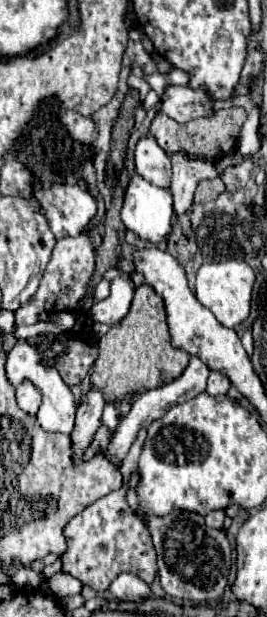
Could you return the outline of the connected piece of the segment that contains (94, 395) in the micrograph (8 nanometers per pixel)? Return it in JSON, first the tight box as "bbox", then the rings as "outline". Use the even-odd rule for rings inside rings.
{"bbox":[72,391,104,463],"outline":[[[88,391],[86,399],[78,405],[76,421],[74,421],[74,433],[72,433],[72,461],[82,463],[82,453],[86,451],[86,445],[94,441],[94,433],[102,425],[102,409],[104,399],[100,391]]]}

